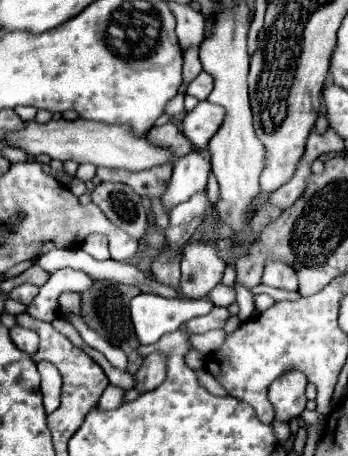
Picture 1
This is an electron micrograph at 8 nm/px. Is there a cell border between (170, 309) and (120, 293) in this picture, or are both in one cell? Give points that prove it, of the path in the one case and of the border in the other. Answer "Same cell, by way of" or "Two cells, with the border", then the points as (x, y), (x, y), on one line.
Two cells, with the border (140, 344), (137, 335), (134, 333), (134, 328), (131, 322), (130, 303), (135, 296), (138, 296), (140, 293), (142, 293)

